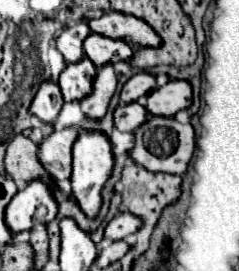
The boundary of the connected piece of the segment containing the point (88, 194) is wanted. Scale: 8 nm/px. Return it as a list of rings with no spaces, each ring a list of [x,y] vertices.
[[[80,131],[78,139],[74,141],[74,147],[72,147],[72,195],[74,199],[78,201],[78,205],[82,207],[82,211],[88,215],[88,217],[94,217],[100,209],[100,203],[102,203],[102,197],[100,197],[100,191],[112,171],[112,165],[114,165],[114,155],[112,155],[112,143],[110,143],[110,137],[102,131]]]

